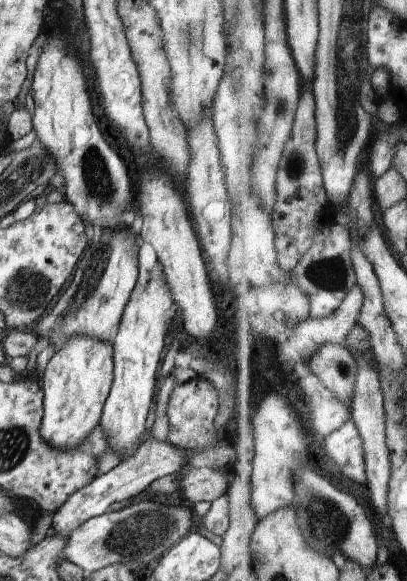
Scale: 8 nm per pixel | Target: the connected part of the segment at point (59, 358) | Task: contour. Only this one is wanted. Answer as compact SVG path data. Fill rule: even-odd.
M75 333L72 337L69 337L61 348L57 348L43 371L44 413L40 426L40 435L43 440L62 451L80 447L85 438L88 437L88 434L92 433L92 430L100 422L113 379L114 348L111 341L102 341L83 333Z

